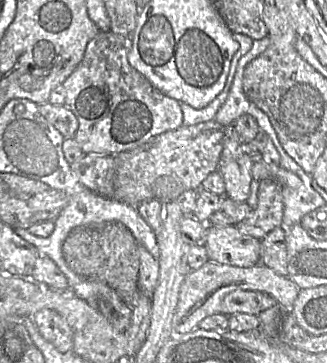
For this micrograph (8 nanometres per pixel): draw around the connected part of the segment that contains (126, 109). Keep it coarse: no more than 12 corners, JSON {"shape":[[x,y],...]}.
{"shape":[[100,31],[63,82],[84,154],[115,156],[183,125],[179,102]]}

